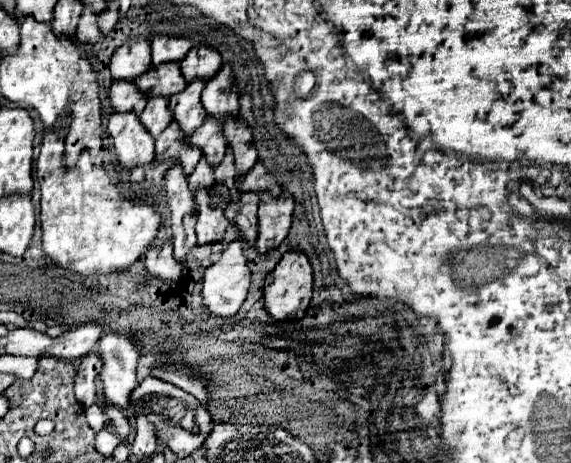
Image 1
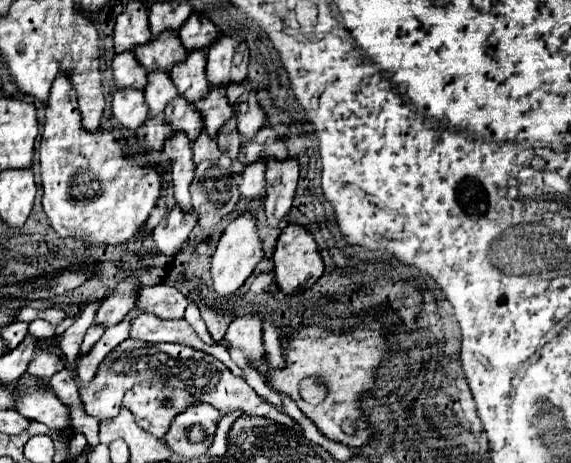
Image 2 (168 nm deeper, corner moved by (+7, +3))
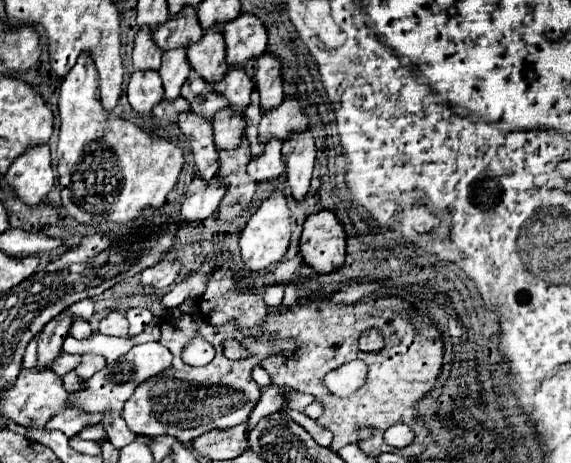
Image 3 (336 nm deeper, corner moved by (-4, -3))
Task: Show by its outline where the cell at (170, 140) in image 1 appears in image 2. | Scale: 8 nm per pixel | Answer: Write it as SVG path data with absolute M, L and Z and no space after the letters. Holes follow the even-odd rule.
M177 96L177 100L173 100L173 104L167 104L165 122L171 128L185 132L189 142L195 142L203 130L201 116L197 116L197 108L189 108L189 104L185 104L185 100L181 100L181 96Z

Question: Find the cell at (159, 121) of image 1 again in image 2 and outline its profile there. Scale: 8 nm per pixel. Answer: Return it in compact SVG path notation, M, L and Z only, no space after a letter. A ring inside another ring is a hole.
M151 72L147 74L145 86L145 104L149 108L149 116L157 116L165 110L165 106L177 96L177 88L169 80L169 72Z

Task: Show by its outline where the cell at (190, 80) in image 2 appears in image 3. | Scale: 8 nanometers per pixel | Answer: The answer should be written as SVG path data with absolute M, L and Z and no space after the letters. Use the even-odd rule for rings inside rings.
M212 26L204 30L204 38L188 46L188 60L192 70L202 74L202 78L208 82L220 82L220 78L224 78L224 70L228 70L222 28Z

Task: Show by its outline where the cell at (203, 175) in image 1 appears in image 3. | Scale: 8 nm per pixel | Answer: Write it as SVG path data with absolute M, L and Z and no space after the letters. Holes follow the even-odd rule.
M232 106L218 110L212 118L214 124L214 140L218 150L234 150L240 144L240 136L244 132L244 112L234 112Z

